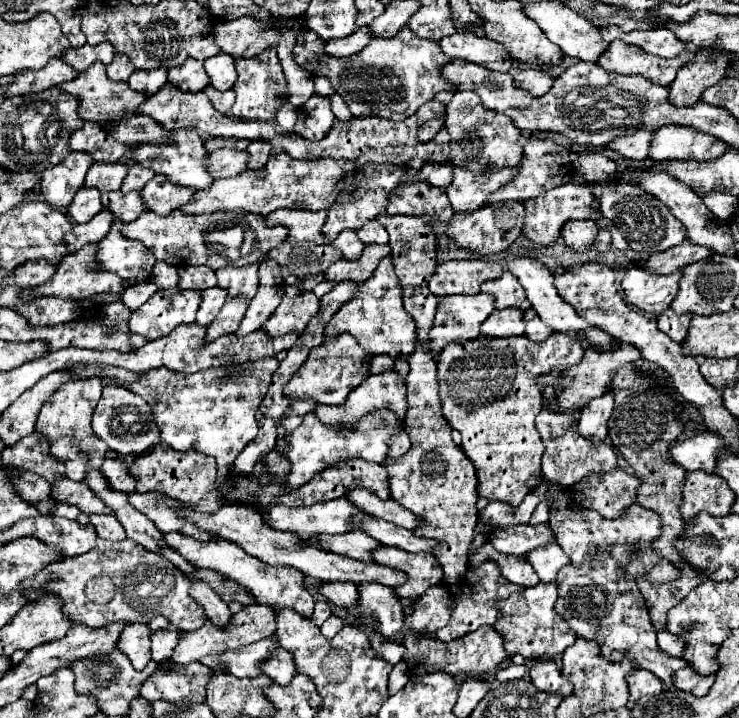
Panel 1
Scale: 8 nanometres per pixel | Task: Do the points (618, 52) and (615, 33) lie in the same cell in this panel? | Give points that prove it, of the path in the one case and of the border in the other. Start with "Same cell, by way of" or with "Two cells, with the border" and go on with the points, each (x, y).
Two cells, with the border (610, 43), (620, 40), (625, 44), (642, 48), (649, 54), (668, 59), (676, 58), (681, 52), (687, 51), (689, 48)

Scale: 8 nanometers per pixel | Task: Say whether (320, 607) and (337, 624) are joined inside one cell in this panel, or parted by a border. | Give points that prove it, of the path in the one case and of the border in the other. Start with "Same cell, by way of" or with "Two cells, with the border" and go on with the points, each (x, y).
Two cells, with the border (320, 627), (325, 623), (325, 620), (327, 620), (327, 618), (329, 618), (329, 616), (332, 615)

